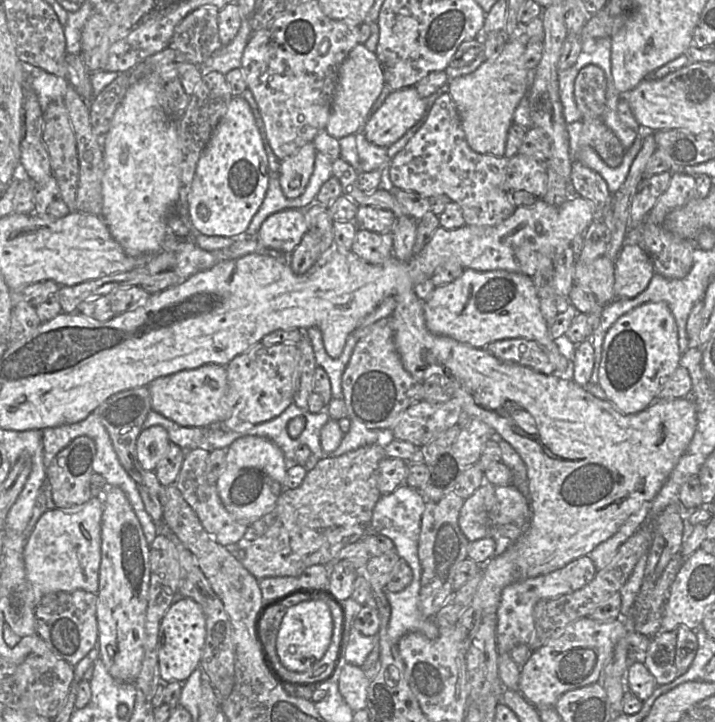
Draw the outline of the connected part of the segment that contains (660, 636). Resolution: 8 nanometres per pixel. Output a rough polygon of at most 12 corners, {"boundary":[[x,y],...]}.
{"boundary":[[680,625],[651,638],[644,665],[658,685],[689,669],[696,633]]}

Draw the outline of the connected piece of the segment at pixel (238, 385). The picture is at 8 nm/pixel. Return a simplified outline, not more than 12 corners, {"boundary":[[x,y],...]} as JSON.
{"boundary":[[258,342],[227,365],[221,425],[293,402],[297,345]]}

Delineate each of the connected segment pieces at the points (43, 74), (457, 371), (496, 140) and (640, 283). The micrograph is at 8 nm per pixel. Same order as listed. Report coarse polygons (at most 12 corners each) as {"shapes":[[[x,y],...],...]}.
{"shapes":[[[31,68],[29,88],[43,112],[64,100],[68,79]],[[430,332],[394,342],[417,381],[526,466],[526,531],[472,606],[589,555],[649,507],[697,425],[691,396],[625,415],[570,378]],[[525,33],[447,91],[475,152],[505,156],[533,81]],[[625,244],[615,260],[615,299],[642,293],[655,273],[648,254]]]}

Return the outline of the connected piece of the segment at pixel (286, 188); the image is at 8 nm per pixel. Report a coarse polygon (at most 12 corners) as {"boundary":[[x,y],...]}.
{"boundary":[[308,143],[280,161],[278,179],[287,198],[299,197],[313,173]]}

